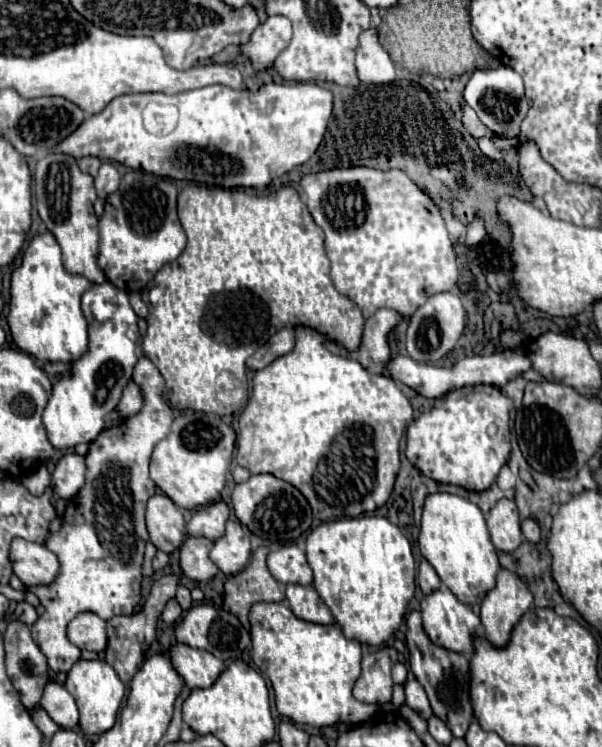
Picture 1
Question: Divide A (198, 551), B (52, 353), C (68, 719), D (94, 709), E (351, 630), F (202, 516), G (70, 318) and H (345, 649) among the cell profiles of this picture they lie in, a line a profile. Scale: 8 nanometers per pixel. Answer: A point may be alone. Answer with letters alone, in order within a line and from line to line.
A
B G
C
D
E
F
H

